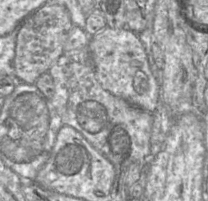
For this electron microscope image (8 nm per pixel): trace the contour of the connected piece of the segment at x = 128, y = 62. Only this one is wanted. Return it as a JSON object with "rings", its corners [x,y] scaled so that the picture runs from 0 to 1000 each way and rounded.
{"rings":[[[514,129],[433,184],[418,244],[452,318],[462,393],[505,448],[692,552],[736,562],[755,547],[769,517],[764,423],[721,343],[702,244],[654,159]]]}

